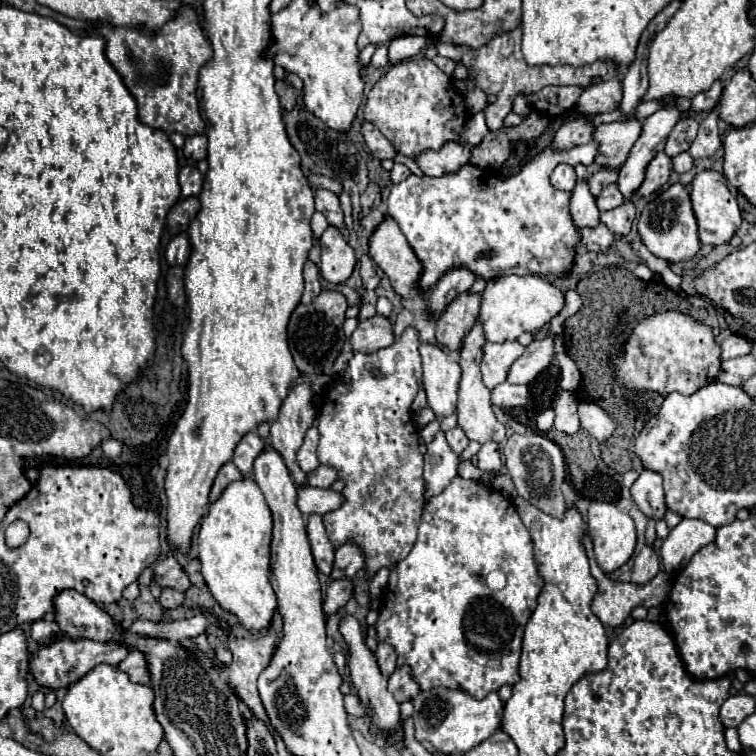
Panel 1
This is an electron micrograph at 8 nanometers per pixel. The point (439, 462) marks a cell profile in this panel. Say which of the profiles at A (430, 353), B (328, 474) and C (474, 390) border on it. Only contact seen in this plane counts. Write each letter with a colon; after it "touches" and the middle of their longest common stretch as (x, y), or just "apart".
A: touches (448, 414)
B: apart
C: touches (457, 417)

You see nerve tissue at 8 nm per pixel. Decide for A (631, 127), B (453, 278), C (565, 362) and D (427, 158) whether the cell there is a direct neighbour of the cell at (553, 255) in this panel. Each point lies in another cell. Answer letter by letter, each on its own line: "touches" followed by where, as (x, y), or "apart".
A: touches (597, 149)
B: touches (452, 266)
C: apart
D: touches (446, 174)

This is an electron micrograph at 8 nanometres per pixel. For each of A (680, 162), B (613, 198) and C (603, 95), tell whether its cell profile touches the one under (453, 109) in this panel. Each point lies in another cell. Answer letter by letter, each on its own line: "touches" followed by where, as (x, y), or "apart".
A: apart
B: apart
C: apart

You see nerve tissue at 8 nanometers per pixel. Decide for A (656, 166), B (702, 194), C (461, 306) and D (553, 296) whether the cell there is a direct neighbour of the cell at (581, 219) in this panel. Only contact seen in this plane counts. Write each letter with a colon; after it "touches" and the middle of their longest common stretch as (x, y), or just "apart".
A: apart
B: apart
C: apart
D: apart

